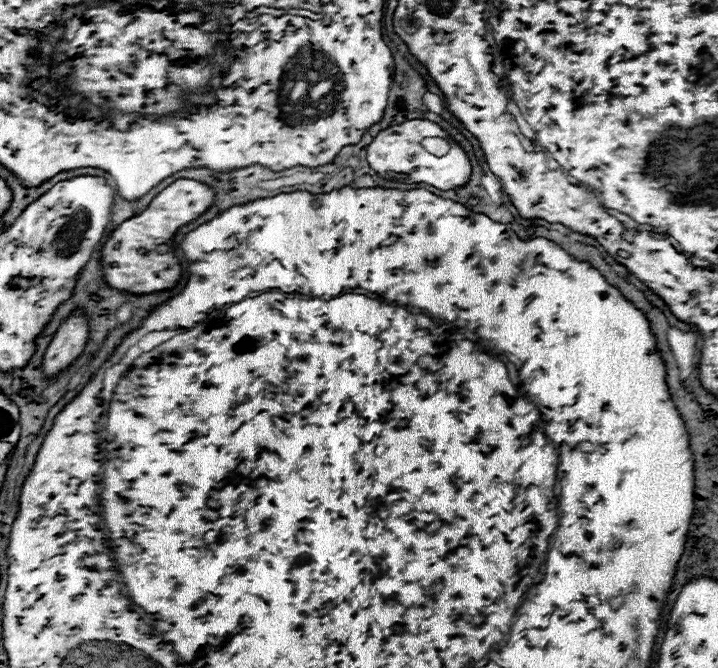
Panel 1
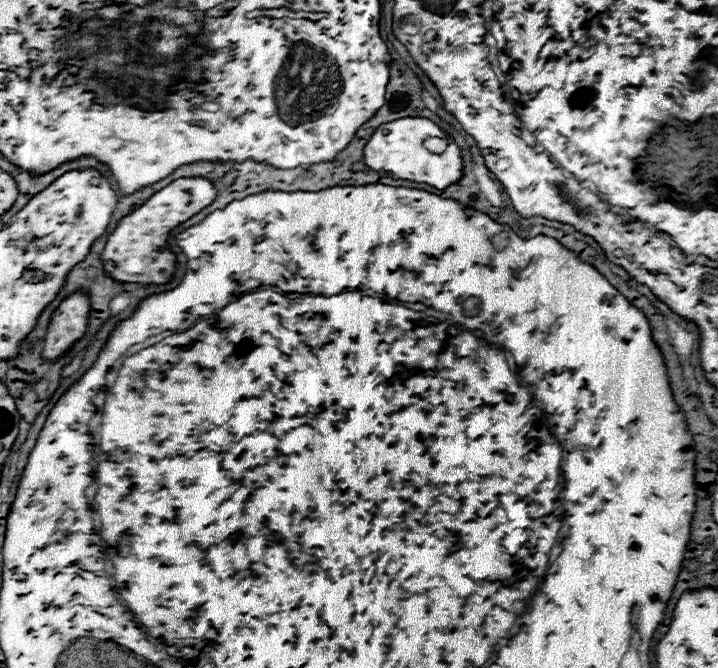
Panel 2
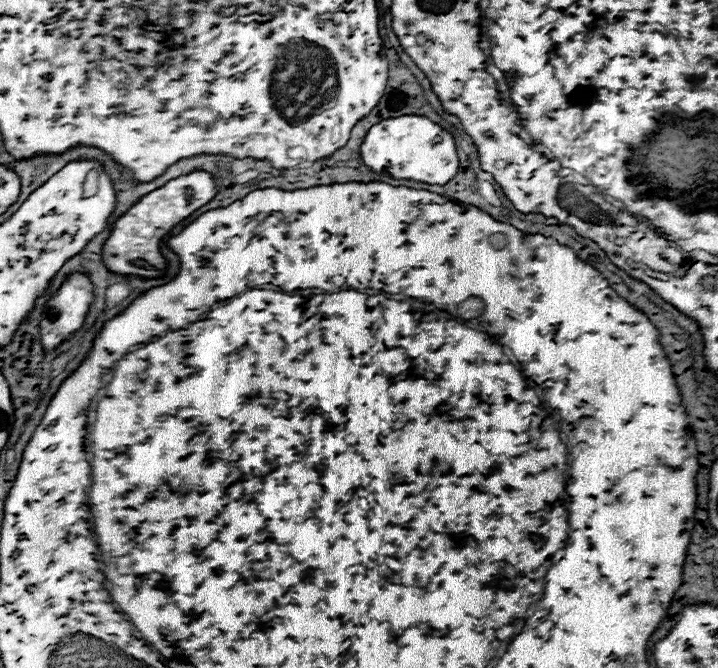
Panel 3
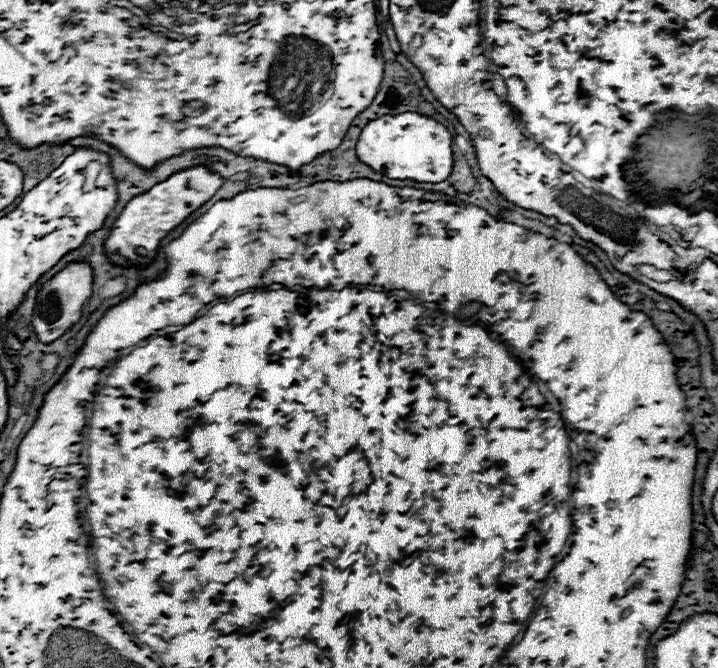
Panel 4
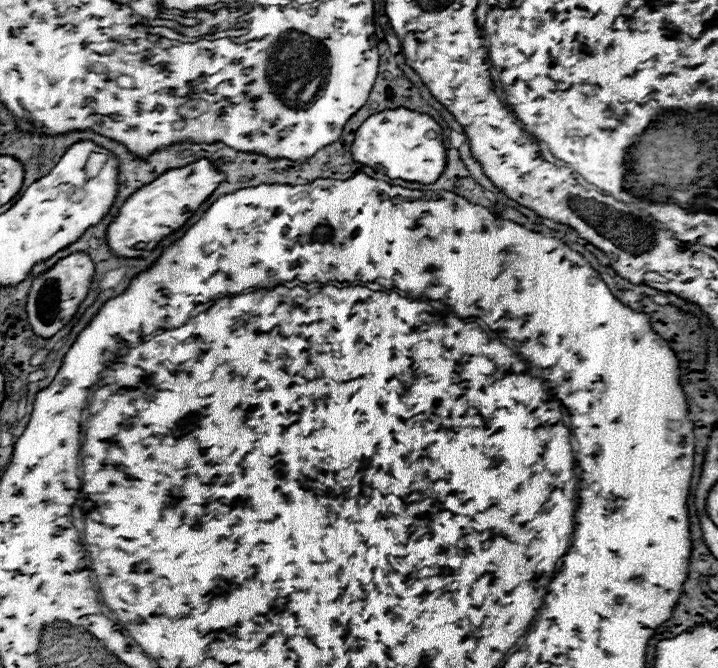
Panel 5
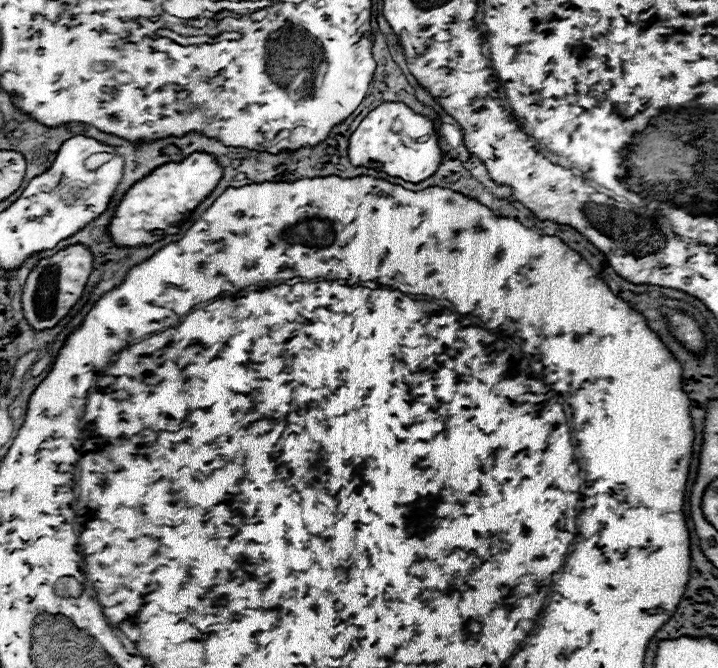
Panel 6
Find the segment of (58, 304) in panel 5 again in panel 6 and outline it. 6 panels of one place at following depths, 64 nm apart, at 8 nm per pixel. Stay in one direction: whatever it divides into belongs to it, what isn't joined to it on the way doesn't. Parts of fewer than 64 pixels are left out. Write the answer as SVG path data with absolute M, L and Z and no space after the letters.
M74 244L40 258L38 264L28 274L26 284L22 288L22 310L28 324L36 330L52 328L54 324L58 324L68 314L68 310L80 300L90 272L92 252L84 244Z

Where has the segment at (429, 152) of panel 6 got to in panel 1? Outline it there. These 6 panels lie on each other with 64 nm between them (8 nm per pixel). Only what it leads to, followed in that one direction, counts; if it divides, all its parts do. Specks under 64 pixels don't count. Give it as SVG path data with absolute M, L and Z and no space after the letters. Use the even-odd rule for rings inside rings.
M406 120L402 124L396 124L396 126L390 126L390 128L378 132L378 136L366 148L366 162L382 178L402 180L408 184L424 182L438 190L452 190L452 188L466 184L470 178L470 172L472 172L466 152L438 124L434 124L430 120ZM434 136L450 140L450 150L442 158L428 154L420 144L424 138L434 138Z

